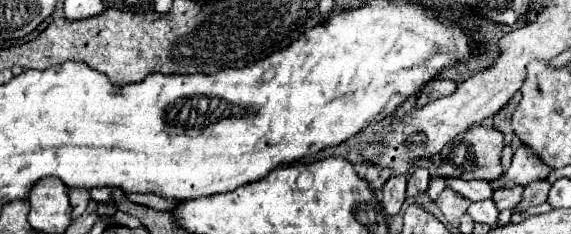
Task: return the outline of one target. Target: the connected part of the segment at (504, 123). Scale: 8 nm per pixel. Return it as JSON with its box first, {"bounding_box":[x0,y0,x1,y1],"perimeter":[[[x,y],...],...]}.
{"bounding_box":[492,93,520,145],"perimeter":[[[516,93],[516,95],[512,97],[512,101],[508,101],[508,105],[504,105],[504,109],[500,109],[500,113],[494,115],[494,125],[492,125],[492,127],[504,133],[504,144],[506,145],[510,144],[514,136],[511,127],[511,119],[518,101],[520,101],[520,93]]]}

